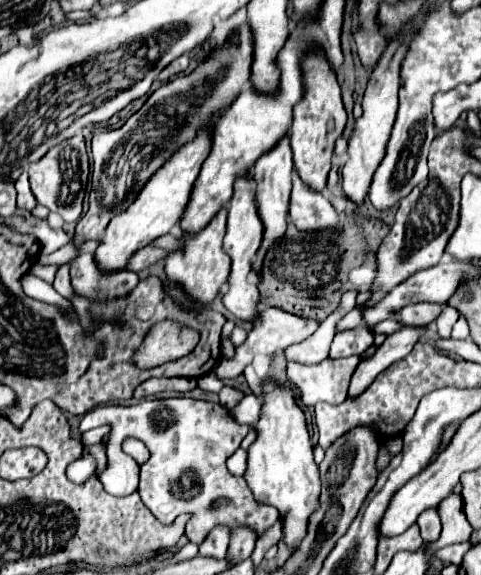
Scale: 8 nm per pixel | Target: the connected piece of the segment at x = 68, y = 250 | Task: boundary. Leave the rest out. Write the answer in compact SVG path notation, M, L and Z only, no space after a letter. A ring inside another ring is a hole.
M244 23L236 31L240 35L240 47L224 45L216 51L210 59L200 63L194 73L186 77L176 77L156 89L148 101L136 111L120 129L112 131L98 131L92 137L92 181L90 181L90 207L88 213L76 225L76 237L72 243L64 245L62 249L42 255L38 259L40 265L62 265L76 257L76 243L86 239L98 239L110 219L122 213L142 189L142 185L152 177L154 171L162 167L162 163L184 143L196 137L196 131L210 119L212 113L226 109L236 95L240 93L242 85L248 85L250 77L250 55L252 55L252 35L250 27ZM128 127L136 127L128 133ZM100 181L118 181L114 191L100 189Z

